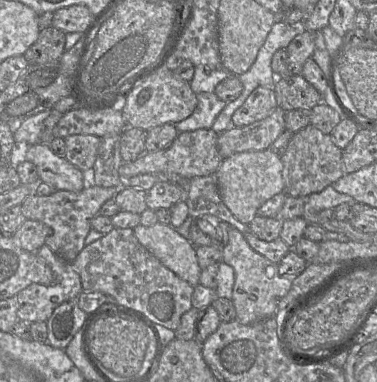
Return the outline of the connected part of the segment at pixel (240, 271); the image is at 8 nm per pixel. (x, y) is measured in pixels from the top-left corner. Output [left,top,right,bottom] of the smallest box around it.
[222,226,294,325]

